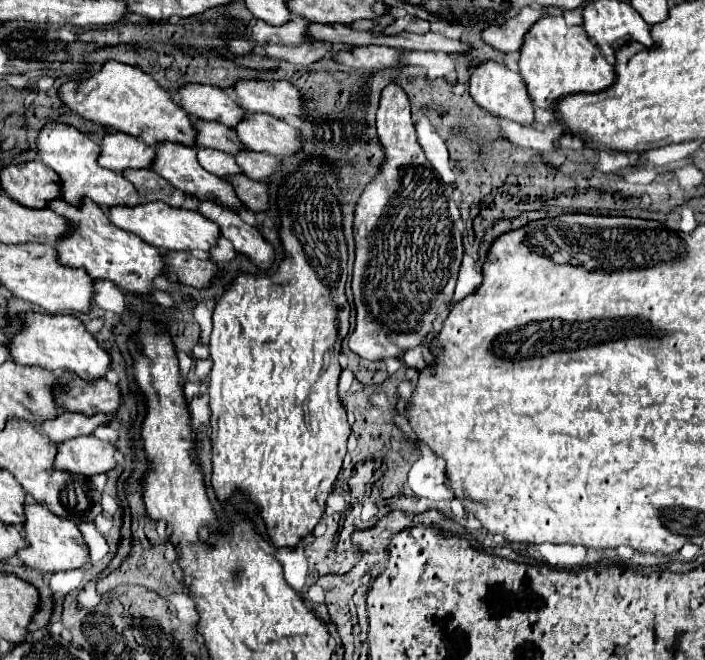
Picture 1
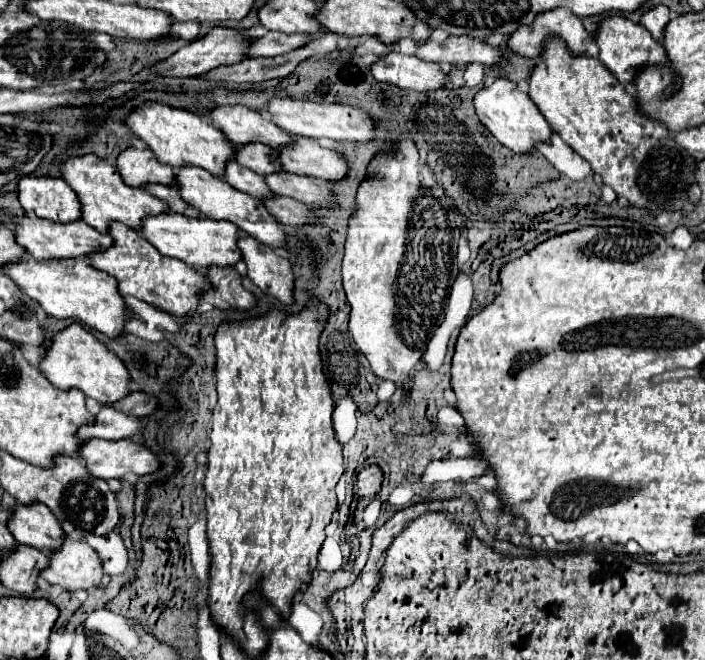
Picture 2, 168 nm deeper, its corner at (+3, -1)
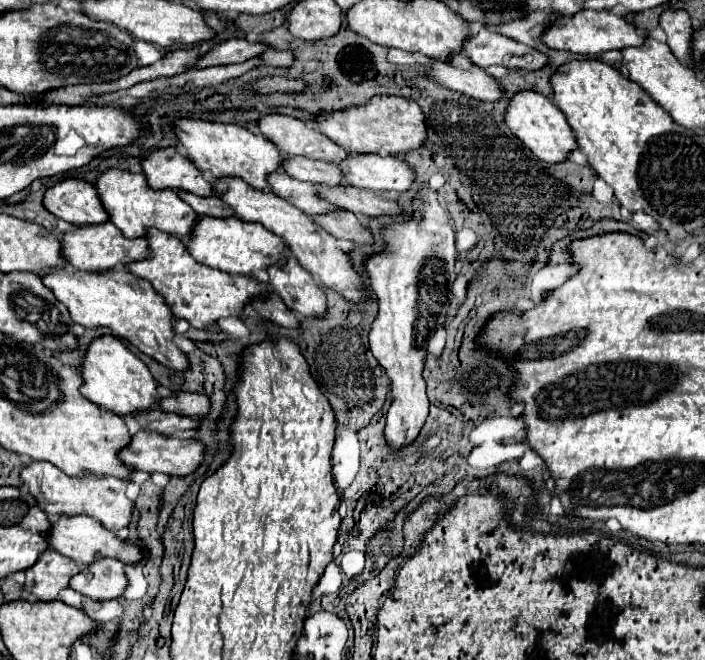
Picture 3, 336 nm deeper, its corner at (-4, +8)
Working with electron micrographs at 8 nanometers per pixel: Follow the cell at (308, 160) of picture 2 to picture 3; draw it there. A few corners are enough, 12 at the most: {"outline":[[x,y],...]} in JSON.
{"outline":[[348,154],[344,180],[366,190],[404,192],[414,174],[380,154]]}

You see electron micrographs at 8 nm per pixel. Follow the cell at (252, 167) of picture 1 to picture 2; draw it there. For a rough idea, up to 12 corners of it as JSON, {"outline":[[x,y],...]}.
{"outline":[[287,171],[265,177],[273,193],[307,207],[337,205],[323,181]]}

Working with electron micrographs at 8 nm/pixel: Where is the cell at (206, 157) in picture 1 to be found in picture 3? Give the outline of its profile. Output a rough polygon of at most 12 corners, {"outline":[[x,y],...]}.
{"outline":[[272,172],[268,186],[276,196],[306,214],[338,206],[316,196],[314,184]]}

